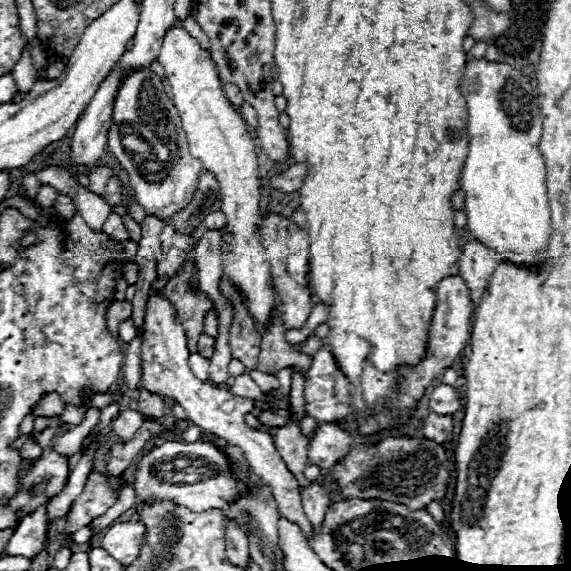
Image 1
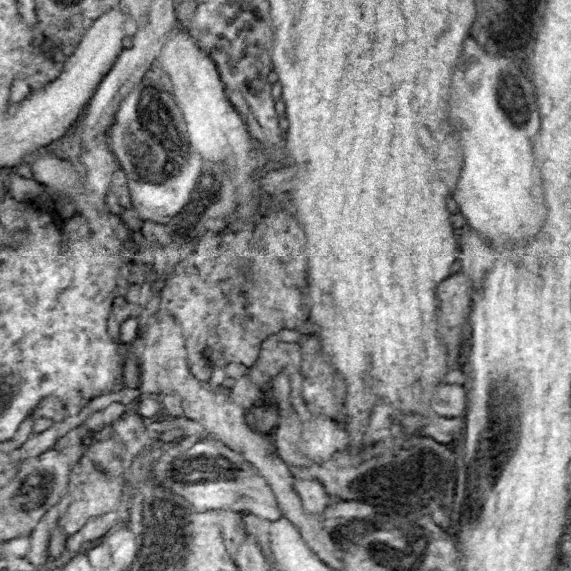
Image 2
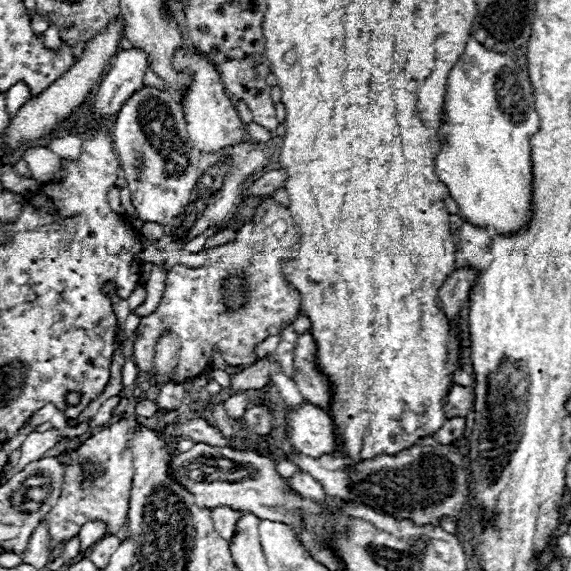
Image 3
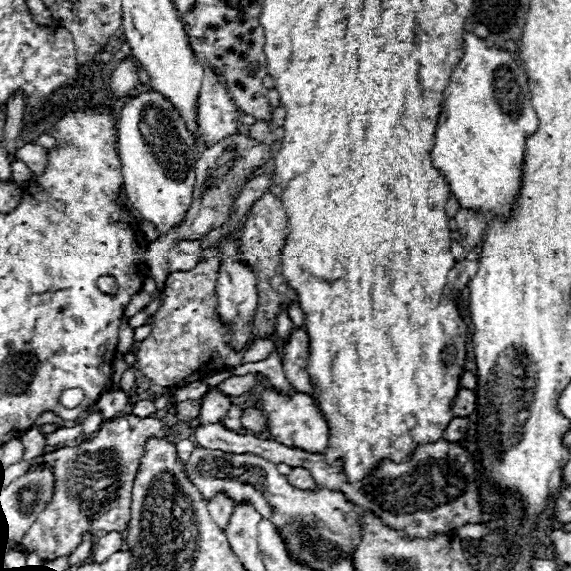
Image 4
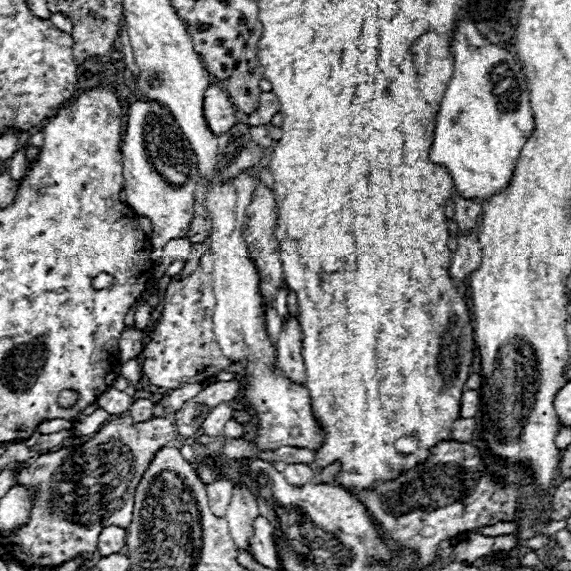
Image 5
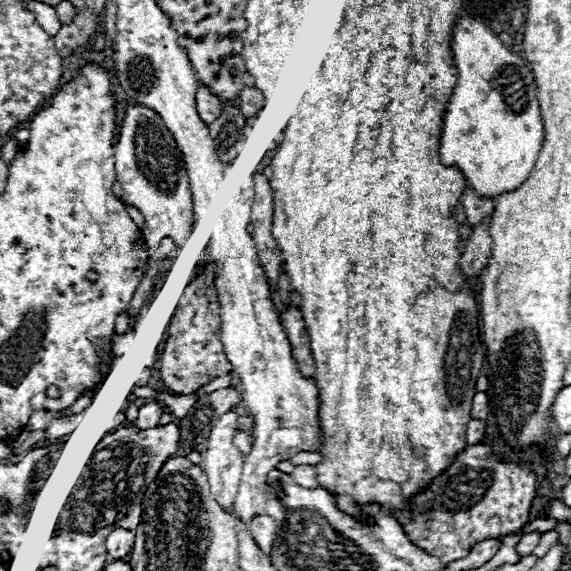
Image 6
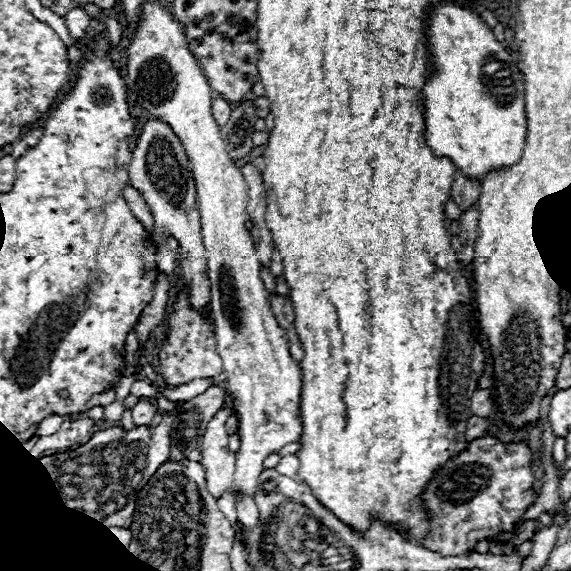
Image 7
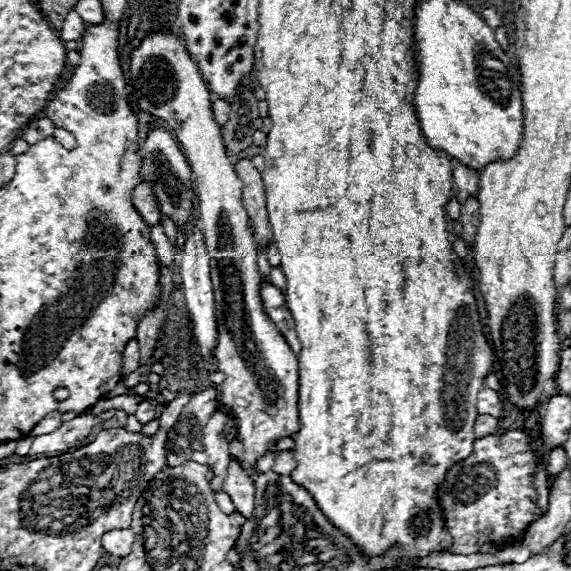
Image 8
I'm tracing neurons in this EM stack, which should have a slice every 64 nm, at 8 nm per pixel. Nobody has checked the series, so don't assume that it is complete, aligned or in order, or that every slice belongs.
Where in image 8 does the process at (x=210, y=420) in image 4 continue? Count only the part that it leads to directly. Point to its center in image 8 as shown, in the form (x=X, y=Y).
(x=216, y=446)

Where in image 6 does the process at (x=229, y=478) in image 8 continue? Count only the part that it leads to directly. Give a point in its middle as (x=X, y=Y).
(x=264, y=529)

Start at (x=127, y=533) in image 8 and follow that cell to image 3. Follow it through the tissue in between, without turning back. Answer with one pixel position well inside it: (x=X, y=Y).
(x=103, y=550)

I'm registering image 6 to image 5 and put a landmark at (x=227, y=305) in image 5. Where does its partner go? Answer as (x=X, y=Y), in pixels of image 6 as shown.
(x=234, y=308)

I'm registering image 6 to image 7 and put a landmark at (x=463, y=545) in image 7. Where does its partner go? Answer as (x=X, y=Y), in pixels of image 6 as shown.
(x=474, y=550)

